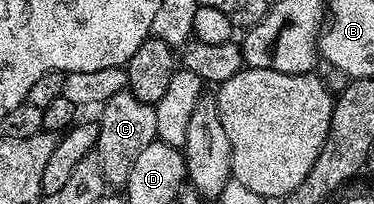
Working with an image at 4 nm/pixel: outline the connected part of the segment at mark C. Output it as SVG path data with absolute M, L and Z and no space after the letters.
M128 89L111 96L100 107L101 118L97 127L97 149L99 168L103 168L103 176L110 187L124 188L131 176L131 164L135 164L135 156L147 148L147 144L157 141L155 128L155 112L150 103L136 98Z

